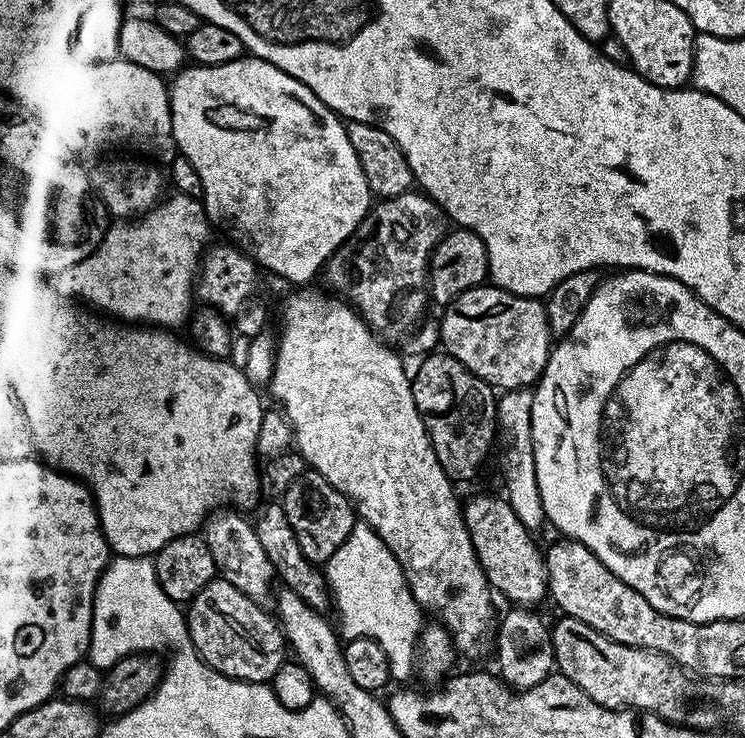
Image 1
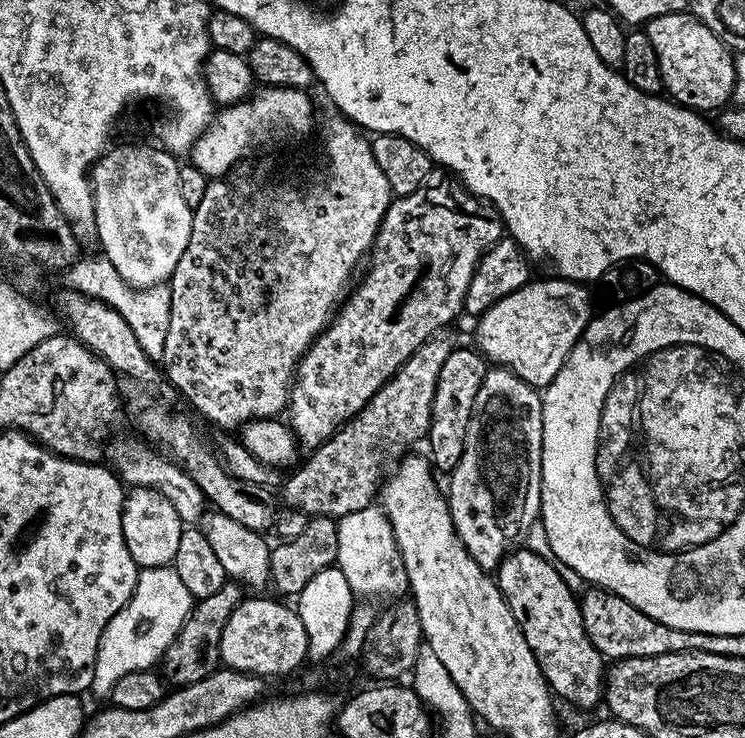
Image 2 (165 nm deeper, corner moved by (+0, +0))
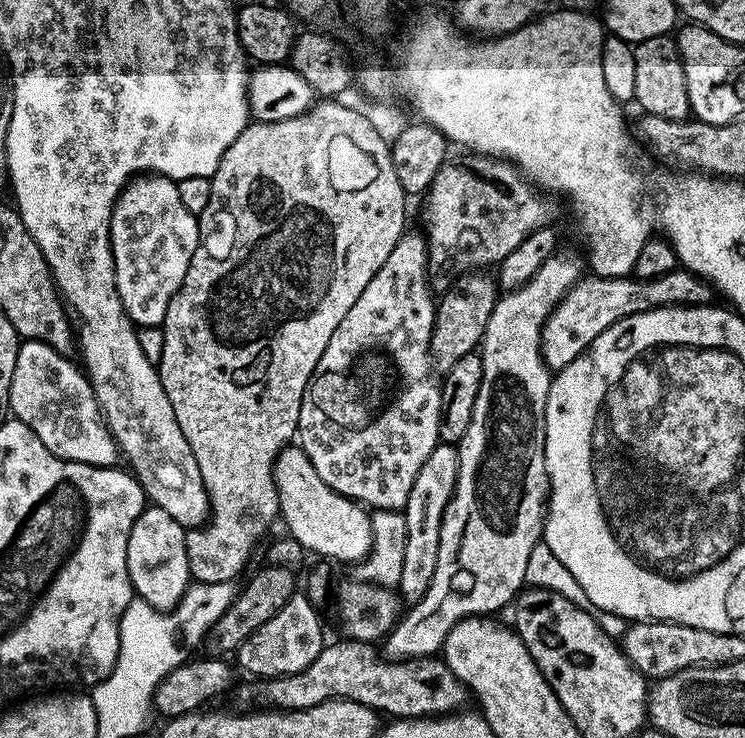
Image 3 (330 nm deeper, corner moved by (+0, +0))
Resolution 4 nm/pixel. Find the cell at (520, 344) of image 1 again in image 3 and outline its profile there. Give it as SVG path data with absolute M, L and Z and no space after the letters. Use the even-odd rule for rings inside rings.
M683 266L649 280L637 280L631 275L588 274L576 281L576 285L556 303L555 310L548 316L548 321L540 330L540 353L549 369L559 370L574 362L574 358L581 356L592 345L594 338L598 338L598 334L622 318L655 308L708 306L713 303L712 296L712 285Z

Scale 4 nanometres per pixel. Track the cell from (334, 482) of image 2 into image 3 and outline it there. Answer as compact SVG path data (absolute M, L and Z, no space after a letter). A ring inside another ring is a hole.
M465 274L453 280L447 288L443 289L436 306L434 330L430 334L428 359L433 369L443 374L466 354L476 352L478 345L483 341L486 322L490 322L490 314L494 310L498 299L498 284L488 274Z

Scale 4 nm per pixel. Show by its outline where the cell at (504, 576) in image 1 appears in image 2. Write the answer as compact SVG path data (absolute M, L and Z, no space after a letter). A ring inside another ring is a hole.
M521 546L500 561L494 579L510 606L510 614L514 614L530 650L536 655L549 689L576 708L599 705L604 695L606 660L586 634L580 600L563 580L561 569L553 561Z

